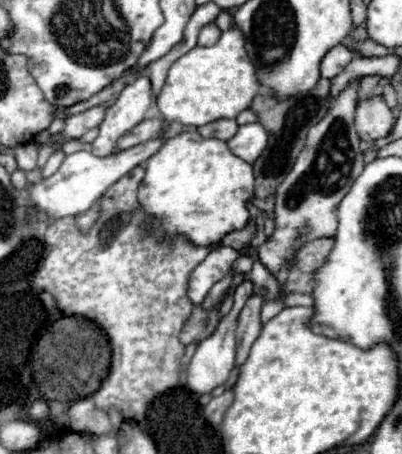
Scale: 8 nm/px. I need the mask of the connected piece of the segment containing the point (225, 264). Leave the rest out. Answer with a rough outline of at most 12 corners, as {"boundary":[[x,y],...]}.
{"boundary":[[220,247],[190,275],[188,299],[200,305],[240,253]]}

